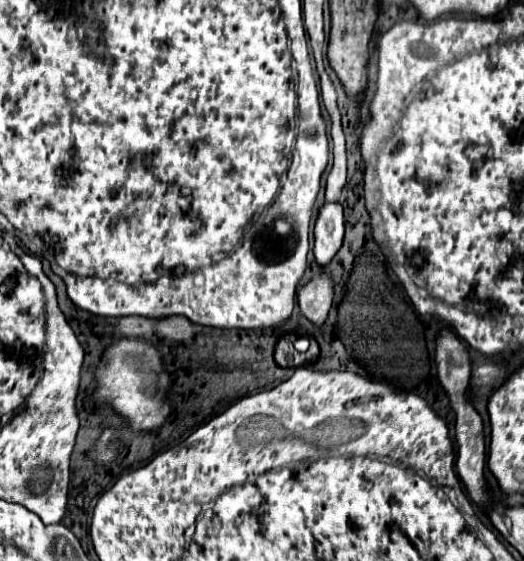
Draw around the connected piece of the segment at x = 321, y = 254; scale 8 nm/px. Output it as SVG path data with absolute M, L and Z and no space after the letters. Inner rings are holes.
M323 203L315 221L315 259L327 265L343 241L343 207L341 203Z

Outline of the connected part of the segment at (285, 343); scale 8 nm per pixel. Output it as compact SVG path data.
M283 335L283 337L279 337L279 341L275 345L275 361L281 367L299 367L299 365L307 363L307 355L295 351L291 339L293 339L291 335Z

